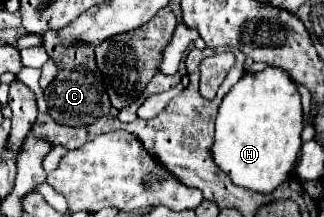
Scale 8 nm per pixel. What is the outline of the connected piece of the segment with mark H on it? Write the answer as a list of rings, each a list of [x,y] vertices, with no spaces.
[[[266,68],[256,74],[246,74],[240,82],[224,96],[216,116],[216,140],[212,146],[214,164],[230,176],[236,186],[270,194],[274,192],[294,170],[300,152],[300,132],[304,128],[304,112],[296,84],[282,68]]]

